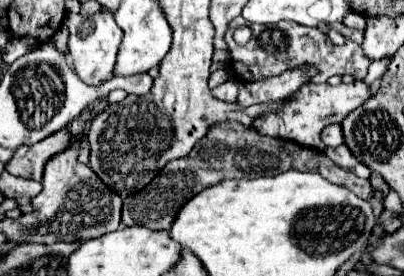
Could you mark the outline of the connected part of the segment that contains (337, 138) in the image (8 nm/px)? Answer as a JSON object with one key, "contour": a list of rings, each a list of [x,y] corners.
{"contour":[[[329,125],[323,129],[321,133],[321,141],[325,145],[331,145],[331,147],[337,147],[343,143],[343,133],[341,133],[341,127],[339,125]]]}

